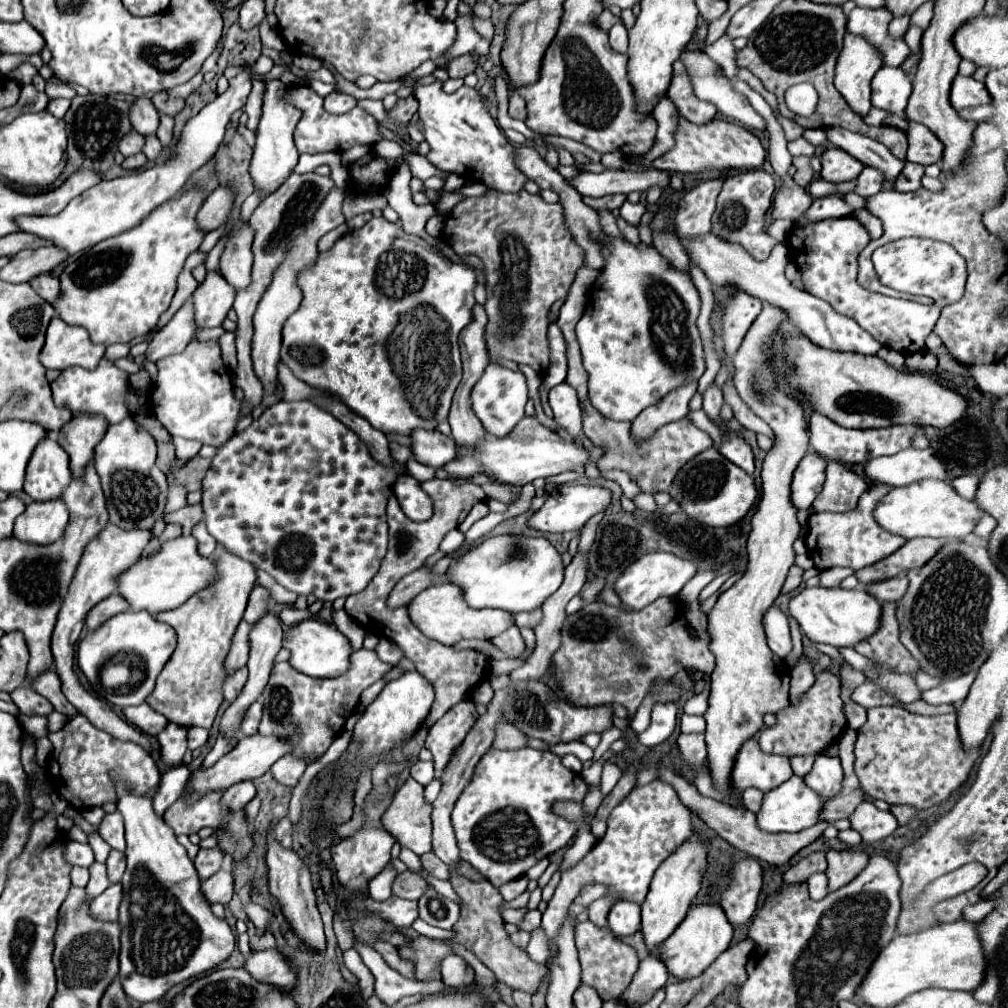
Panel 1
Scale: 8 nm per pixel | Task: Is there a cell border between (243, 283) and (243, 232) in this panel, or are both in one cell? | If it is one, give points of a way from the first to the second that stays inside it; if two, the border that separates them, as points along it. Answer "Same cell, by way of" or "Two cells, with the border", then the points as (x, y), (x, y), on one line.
Same cell, by way of (244, 258)

